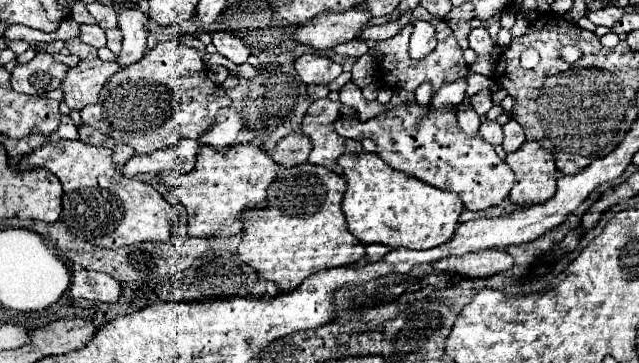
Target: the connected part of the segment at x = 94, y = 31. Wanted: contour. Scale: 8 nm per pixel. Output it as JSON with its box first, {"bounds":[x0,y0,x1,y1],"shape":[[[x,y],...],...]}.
{"bounds":[81,25,105,47],"shape":[[[81,25],[81,39],[93,47],[103,47],[105,45],[105,31],[99,25]]]}

